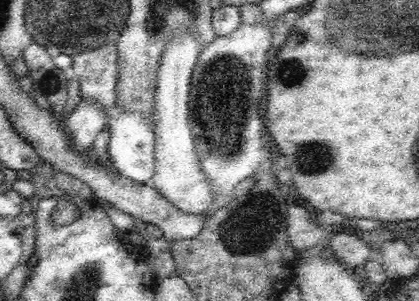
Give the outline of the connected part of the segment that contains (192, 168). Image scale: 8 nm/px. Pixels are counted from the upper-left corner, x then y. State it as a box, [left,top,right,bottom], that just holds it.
[151,30,213,215]

